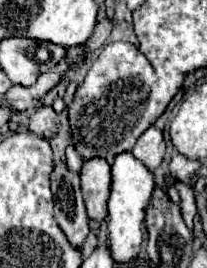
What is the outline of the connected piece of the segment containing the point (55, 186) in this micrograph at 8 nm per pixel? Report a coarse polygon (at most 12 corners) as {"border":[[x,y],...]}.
{"border":[[66,161],[54,165],[50,185],[56,221],[80,249],[90,221],[80,175]]}

